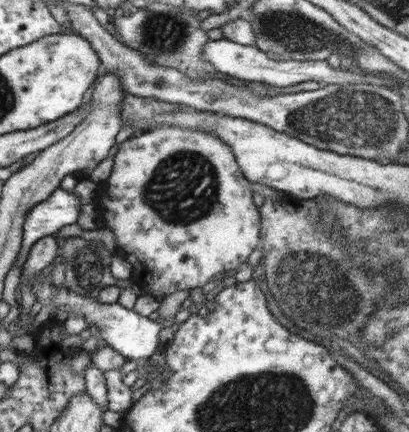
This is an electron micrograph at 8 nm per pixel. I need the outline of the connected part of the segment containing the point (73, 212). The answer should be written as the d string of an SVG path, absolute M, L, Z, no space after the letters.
M59 188L48 199L30 209L23 223L18 260L26 261L32 245L42 240L42 237L56 235L62 227L77 223L83 205L73 191L66 192Z

